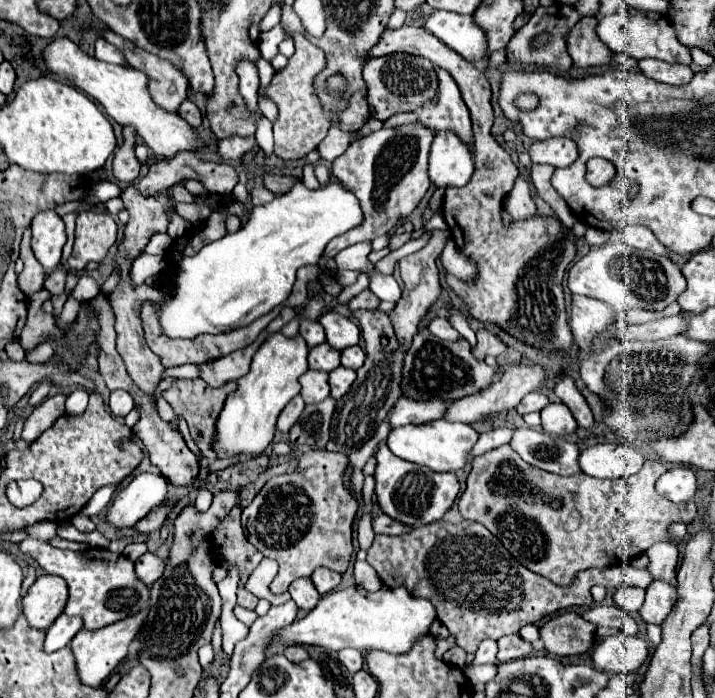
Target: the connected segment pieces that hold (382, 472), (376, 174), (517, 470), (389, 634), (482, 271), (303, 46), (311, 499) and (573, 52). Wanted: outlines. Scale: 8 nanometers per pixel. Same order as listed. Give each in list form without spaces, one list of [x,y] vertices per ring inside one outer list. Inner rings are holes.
[[[387,443],[379,445],[375,459],[377,459],[377,467],[375,467],[377,501],[383,509],[383,513],[387,513],[389,517],[393,517],[401,523],[419,527],[419,525],[439,521],[445,515],[445,511],[453,505],[453,501],[459,493],[459,481],[457,481],[455,473],[435,473],[427,467],[407,463],[403,459],[395,459],[395,455],[391,455],[391,451],[387,451]]]
[[[409,123],[395,129],[379,129],[367,137],[361,137],[349,145],[349,149],[333,161],[333,175],[351,189],[361,201],[365,219],[359,227],[335,237],[323,257],[335,257],[341,249],[373,241],[379,235],[391,233],[393,227],[411,215],[427,193],[431,181],[427,175],[427,157],[433,141],[433,133],[423,125]]]
[[[501,445],[475,457],[471,465],[473,469],[467,477],[467,489],[459,499],[463,519],[485,525],[521,565],[561,587],[571,585],[577,573],[585,569],[605,569],[613,565],[617,550],[623,550],[625,560],[639,557],[651,545],[669,541],[667,527],[671,523],[691,523],[697,515],[693,501],[671,503],[655,491],[655,481],[663,475],[665,467],[657,459],[645,461],[643,469],[627,479],[595,479],[585,473],[559,477],[525,463],[509,445]]]
[[[355,585],[321,597],[313,611],[309,611],[303,619],[275,631],[273,639],[281,641],[283,645],[319,645],[331,651],[353,647],[363,653],[369,649],[381,649],[399,655],[413,647],[417,635],[429,631],[435,617],[435,607],[427,599],[407,593],[405,587],[383,587],[377,593],[369,593],[361,585]]]
[[[403,25],[401,29],[385,29],[379,43],[369,57],[381,57],[387,53],[413,53],[443,67],[457,83],[465,105],[469,107],[475,135],[475,173],[465,187],[449,187],[443,197],[443,217],[449,225],[451,237],[457,247],[477,263],[479,273],[475,283],[461,283],[447,275],[451,289],[463,297],[469,305],[469,315],[479,321],[493,321],[507,329],[511,335],[543,347],[569,351],[573,343],[571,329],[567,325],[561,281],[567,265],[575,257],[575,243],[571,229],[563,227],[557,219],[545,219],[541,215],[525,221],[513,221],[511,227],[501,225],[503,197],[513,189],[519,169],[511,157],[497,145],[491,135],[493,107],[491,87],[481,69],[463,59],[457,51],[443,45],[441,39],[425,31],[423,27]]]
[[[295,35],[295,53],[289,63],[273,75],[273,81],[267,89],[267,95],[275,101],[279,109],[279,117],[273,123],[275,135],[275,155],[281,159],[301,159],[309,151],[313,151],[327,135],[331,119],[323,113],[319,99],[313,93],[313,77],[325,67],[325,55],[319,47],[303,39],[303,35]]]
[[[309,449],[301,455],[297,471],[271,477],[257,497],[243,509],[241,525],[245,529],[247,541],[255,545],[265,557],[277,559],[279,563],[279,573],[271,583],[271,593],[285,593],[293,579],[309,577],[317,567],[323,565],[337,573],[345,573],[353,553],[351,523],[357,513],[357,499],[351,495],[347,485],[343,485],[343,473],[347,471],[347,465],[349,461],[343,453]]]
[[[583,17],[569,33],[567,37],[567,47],[569,55],[575,63],[575,67],[601,67],[601,65],[613,65],[613,51],[599,39],[595,27],[597,27],[597,17]]]

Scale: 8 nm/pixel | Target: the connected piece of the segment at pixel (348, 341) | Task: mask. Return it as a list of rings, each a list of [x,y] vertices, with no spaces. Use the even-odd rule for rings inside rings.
[[[337,311],[323,313],[319,323],[325,329],[327,343],[331,347],[337,347],[337,351],[343,351],[343,349],[347,349],[359,341],[359,335],[361,335],[359,327],[351,319],[339,315]]]

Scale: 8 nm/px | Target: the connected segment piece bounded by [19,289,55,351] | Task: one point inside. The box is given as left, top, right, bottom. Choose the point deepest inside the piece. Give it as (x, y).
(38, 324)

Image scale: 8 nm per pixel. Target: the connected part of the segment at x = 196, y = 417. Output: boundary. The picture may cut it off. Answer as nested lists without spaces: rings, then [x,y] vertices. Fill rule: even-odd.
[[[177,379],[177,383],[175,383],[171,389],[167,389],[167,391],[161,393],[163,399],[173,407],[173,411],[187,421],[189,431],[191,431],[191,437],[195,439],[195,443],[197,443],[197,447],[203,451],[203,455],[207,455],[209,459],[215,457],[213,451],[211,451],[211,439],[213,439],[213,435],[215,435],[215,421],[217,421],[219,411],[221,411],[223,403],[225,403],[225,397],[227,397],[235,387],[237,387],[235,381],[225,383],[223,387],[207,387],[207,385],[203,383],[203,379],[193,379],[193,381],[191,381],[191,379]]]

